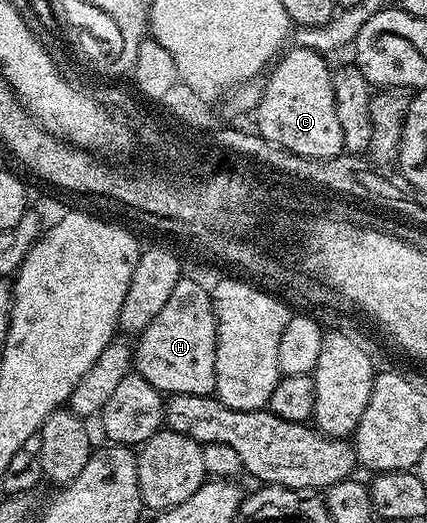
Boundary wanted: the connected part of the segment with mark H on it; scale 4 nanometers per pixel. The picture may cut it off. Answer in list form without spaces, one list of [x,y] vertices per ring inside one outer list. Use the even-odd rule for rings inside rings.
[[[182,277],[178,285],[174,285],[174,293],[162,305],[158,317],[146,325],[134,343],[134,371],[141,375],[154,389],[169,395],[212,395],[216,389],[216,314],[212,308],[212,296],[209,288],[203,287],[196,279]]]

